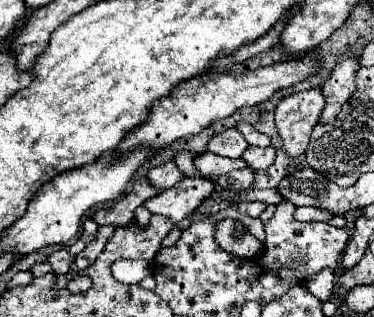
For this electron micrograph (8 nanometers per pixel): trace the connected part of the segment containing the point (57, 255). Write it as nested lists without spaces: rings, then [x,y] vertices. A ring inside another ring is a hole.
[[[66,249],[54,251],[52,255],[46,257],[46,263],[52,265],[52,273],[68,273],[72,261],[74,261],[74,255],[70,255]]]

